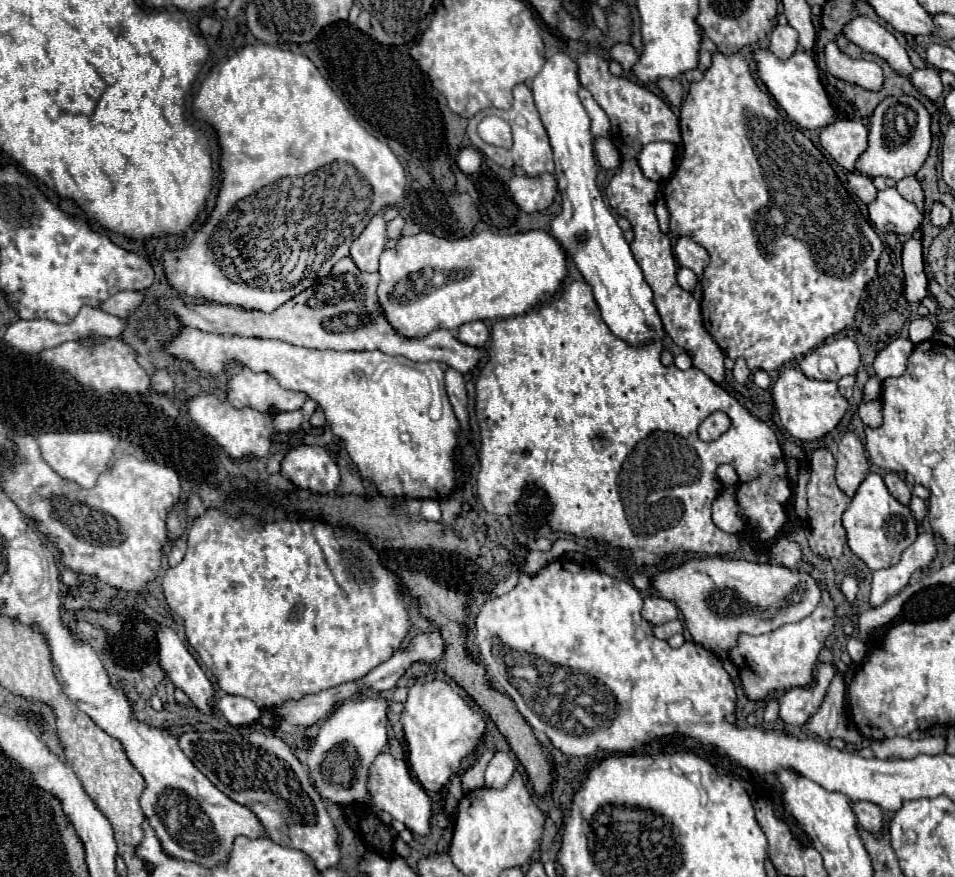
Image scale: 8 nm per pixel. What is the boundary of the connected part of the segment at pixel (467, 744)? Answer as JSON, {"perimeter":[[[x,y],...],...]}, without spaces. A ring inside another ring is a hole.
{"perimeter":[[[438,678],[418,682],[410,688],[400,722],[406,736],[410,770],[424,788],[440,788],[448,776],[460,768],[460,762],[476,752],[486,738],[484,714],[474,710],[472,704],[458,696],[448,682]]]}

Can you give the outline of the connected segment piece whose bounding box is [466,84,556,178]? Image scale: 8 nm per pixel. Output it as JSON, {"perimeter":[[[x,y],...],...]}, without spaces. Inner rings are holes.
{"perimeter":[[[518,84],[518,86],[514,88],[514,104],[512,104],[510,110],[490,108],[490,110],[478,112],[478,114],[470,120],[470,124],[468,124],[468,128],[466,128],[466,134],[468,134],[468,138],[472,140],[472,144],[474,144],[484,156],[488,156],[488,158],[494,160],[496,164],[504,166],[506,170],[520,168],[524,174],[528,174],[528,176],[532,176],[532,178],[542,176],[542,174],[552,174],[552,176],[556,176],[556,174],[554,174],[554,172],[556,172],[556,170],[554,170],[554,162],[552,162],[552,146],[550,146],[550,140],[548,140],[546,128],[544,128],[544,124],[542,124],[542,120],[540,120],[540,114],[538,114],[538,110],[536,110],[536,104],[534,104],[534,100],[532,100],[532,90],[530,90],[526,84]],[[492,114],[504,118],[504,120],[510,124],[512,134],[514,134],[514,146],[512,146],[510,150],[506,150],[506,148],[494,148],[494,146],[490,146],[490,144],[486,144],[486,142],[480,140],[480,136],[478,136],[478,132],[476,132],[476,126],[480,124],[482,118],[492,116]]]}

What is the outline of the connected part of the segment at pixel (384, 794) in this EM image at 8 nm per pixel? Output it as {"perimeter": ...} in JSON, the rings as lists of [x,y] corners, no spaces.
{"perimeter":[[[380,752],[376,756],[376,760],[370,764],[370,772],[368,772],[368,792],[370,792],[370,800],[372,804],[382,810],[388,812],[394,820],[400,820],[406,824],[406,828],[414,834],[430,834],[430,816],[432,816],[432,802],[428,798],[428,794],[424,792],[422,786],[418,786],[408,772],[408,766],[404,760],[394,760],[390,752]]]}

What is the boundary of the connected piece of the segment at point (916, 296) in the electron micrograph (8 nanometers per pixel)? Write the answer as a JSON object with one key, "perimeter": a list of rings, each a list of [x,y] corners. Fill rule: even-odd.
{"perimeter":[[[908,240],[902,250],[902,268],[904,268],[904,296],[910,304],[922,302],[928,296],[928,278],[924,272],[922,244],[920,240]]]}

